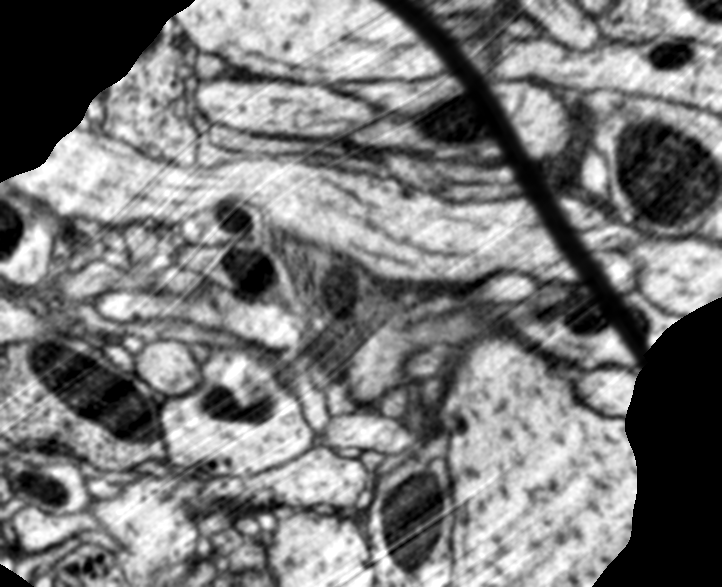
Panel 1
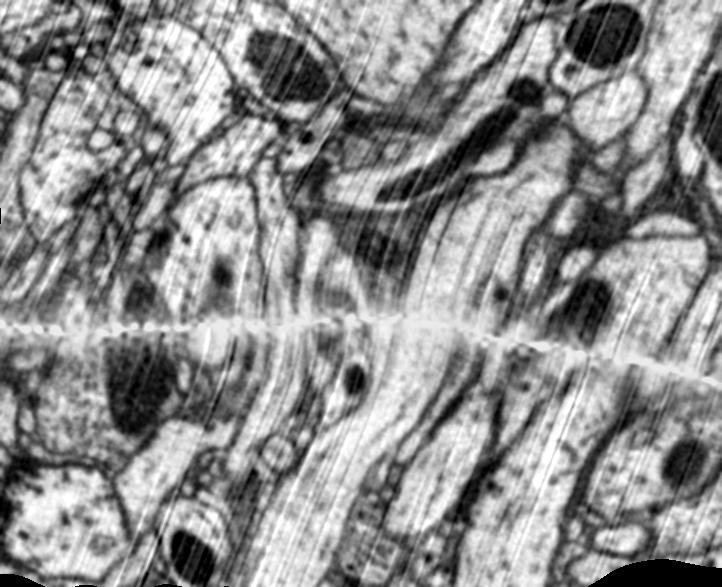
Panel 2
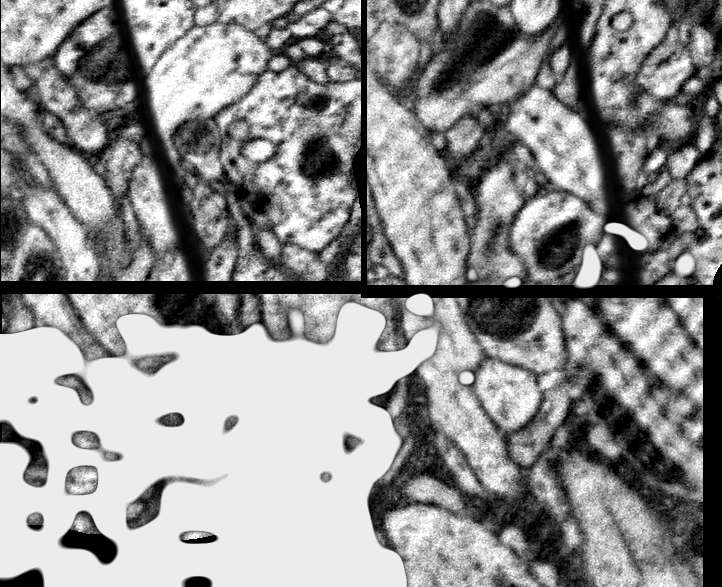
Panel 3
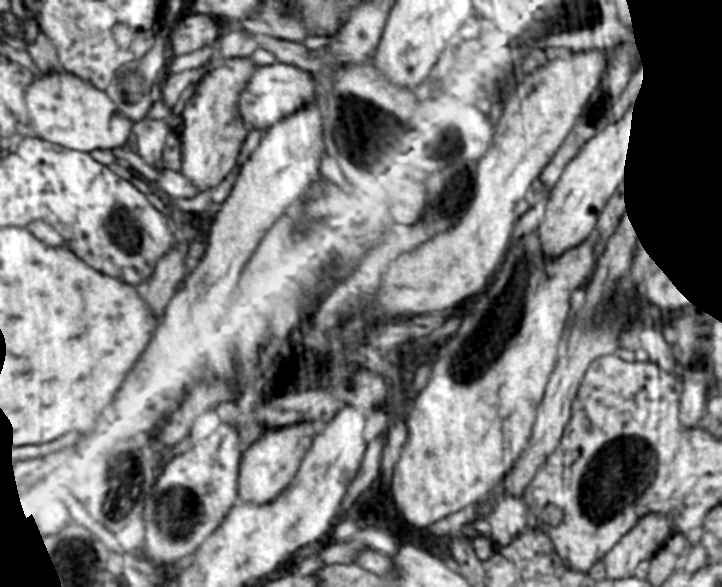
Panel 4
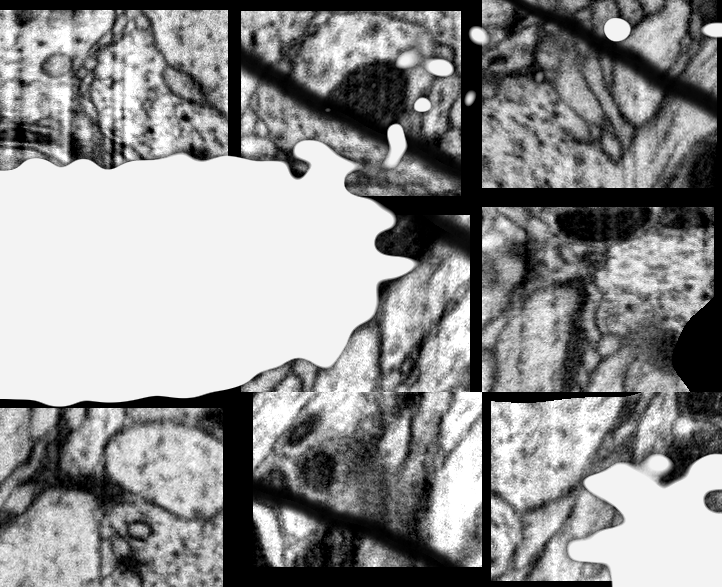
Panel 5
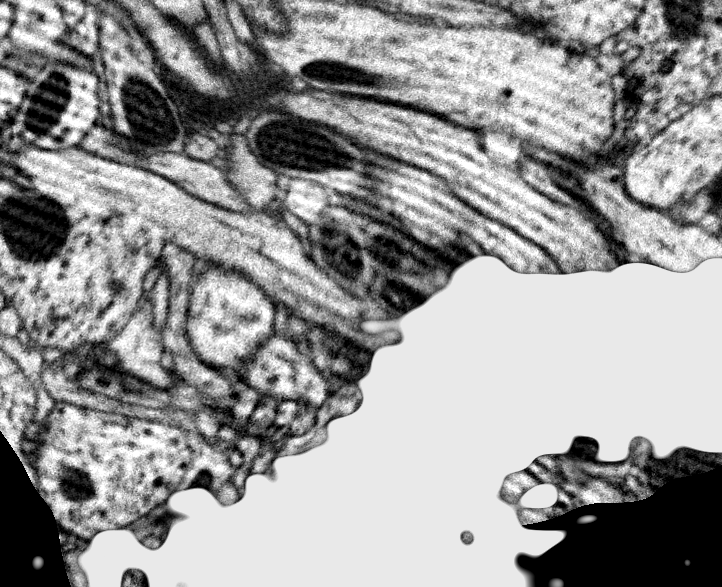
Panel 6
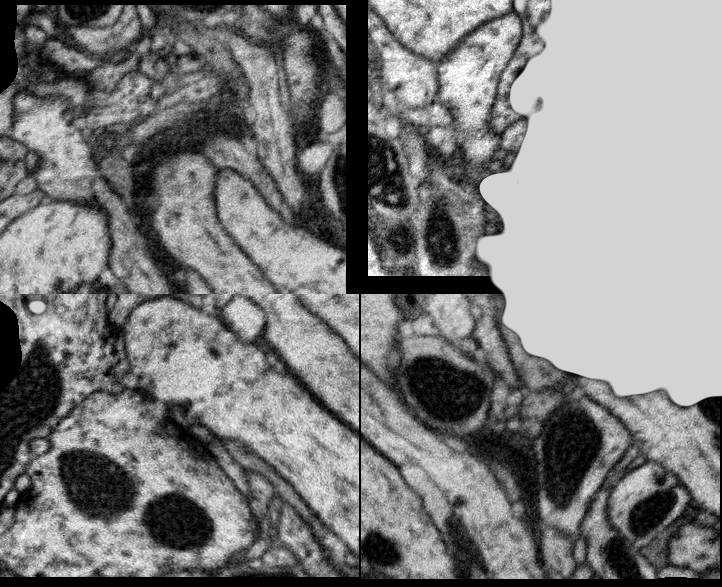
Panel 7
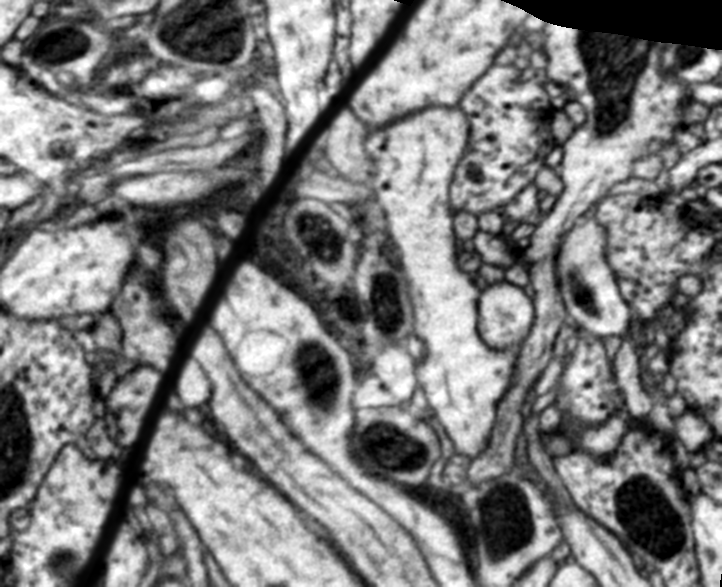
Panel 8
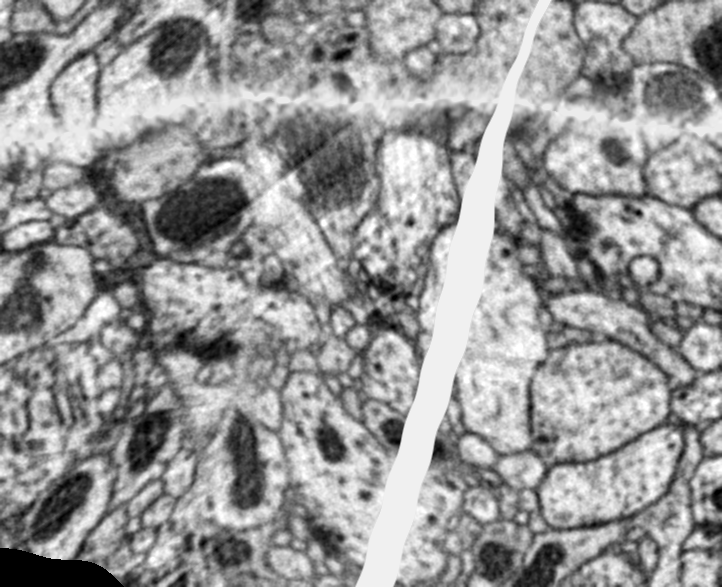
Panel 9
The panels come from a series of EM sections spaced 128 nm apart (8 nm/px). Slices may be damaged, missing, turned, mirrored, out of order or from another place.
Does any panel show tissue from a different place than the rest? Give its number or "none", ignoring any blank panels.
9

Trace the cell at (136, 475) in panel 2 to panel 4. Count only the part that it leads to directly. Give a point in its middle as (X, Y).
(434, 4)

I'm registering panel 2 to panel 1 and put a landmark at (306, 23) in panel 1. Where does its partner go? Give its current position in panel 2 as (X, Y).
(538, 480)

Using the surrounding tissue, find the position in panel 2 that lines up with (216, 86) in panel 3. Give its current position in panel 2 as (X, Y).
(162, 82)

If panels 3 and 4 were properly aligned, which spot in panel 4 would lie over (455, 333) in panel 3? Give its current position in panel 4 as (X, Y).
(219, 550)

